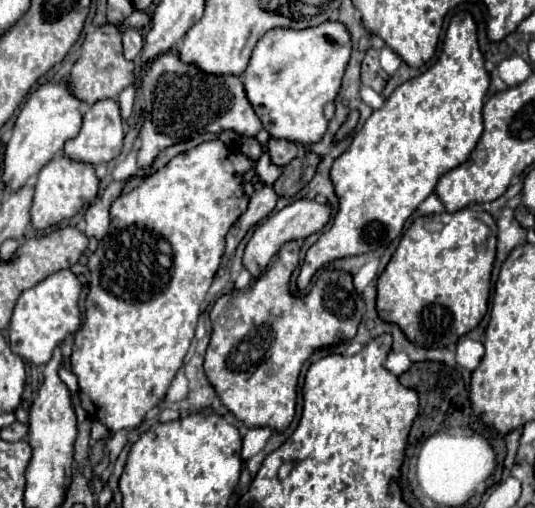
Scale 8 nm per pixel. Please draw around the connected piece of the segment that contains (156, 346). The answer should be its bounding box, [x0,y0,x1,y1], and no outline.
[70,140,250,434]

